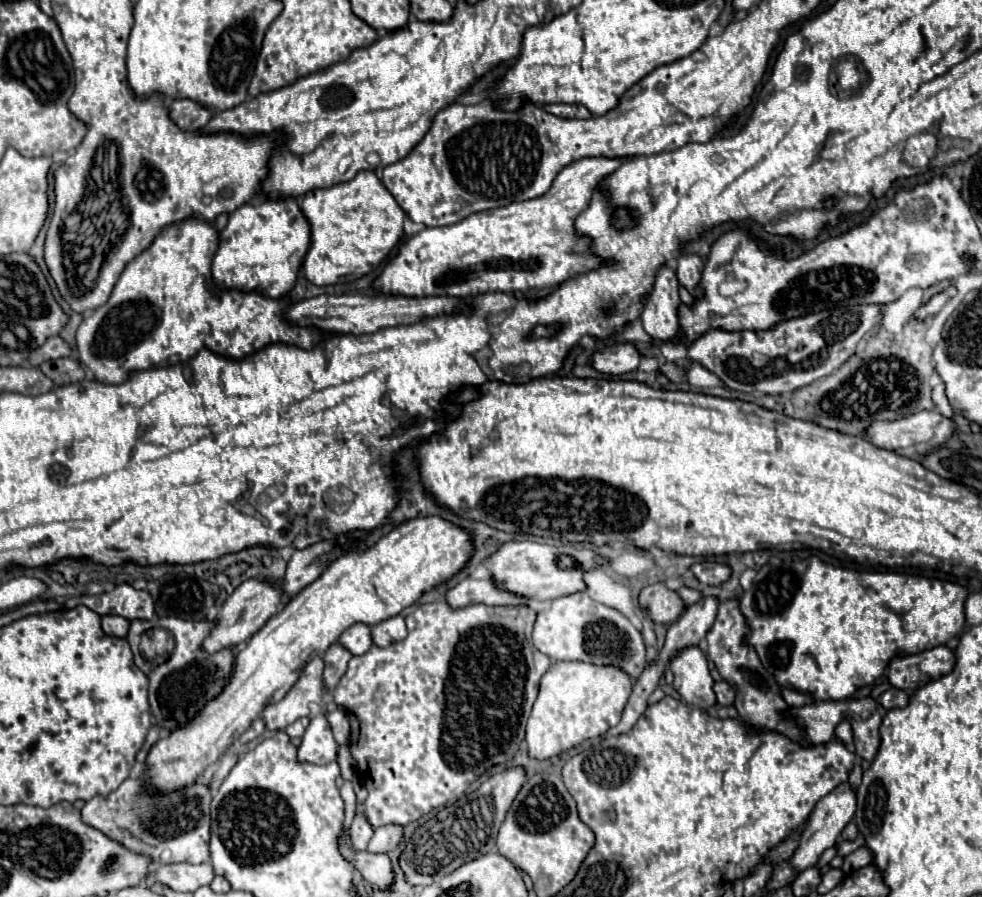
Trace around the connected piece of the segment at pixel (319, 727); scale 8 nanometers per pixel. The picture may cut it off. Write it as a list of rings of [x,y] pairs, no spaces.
[[[325,716],[311,718],[311,724],[307,726],[301,744],[297,748],[297,760],[325,766],[335,758],[337,758],[337,742],[333,740]]]

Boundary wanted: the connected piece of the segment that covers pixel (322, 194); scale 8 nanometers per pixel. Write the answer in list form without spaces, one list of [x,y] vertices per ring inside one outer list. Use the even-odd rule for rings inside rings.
[[[363,170],[353,180],[335,184],[333,188],[309,192],[301,200],[301,212],[305,214],[305,218],[311,226],[311,246],[301,262],[301,274],[317,286],[335,284],[337,278],[341,278],[341,276],[351,276],[351,278],[365,276],[375,266],[379,266],[381,260],[387,258],[387,254],[397,246],[399,238],[403,236],[405,214],[397,206],[393,196],[383,188],[381,180],[375,176],[373,170]]]

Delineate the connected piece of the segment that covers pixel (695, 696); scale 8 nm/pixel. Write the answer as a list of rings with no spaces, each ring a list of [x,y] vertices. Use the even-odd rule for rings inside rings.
[[[699,646],[681,648],[669,660],[669,668],[675,676],[673,688],[683,700],[705,710],[715,706],[717,700],[713,694],[713,678],[707,668],[707,656]]]

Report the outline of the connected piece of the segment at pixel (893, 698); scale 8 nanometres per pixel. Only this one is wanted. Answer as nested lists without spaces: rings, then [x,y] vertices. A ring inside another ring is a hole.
[[[891,688],[887,690],[885,694],[881,694],[879,698],[879,704],[885,706],[887,710],[893,710],[893,708],[905,708],[909,704],[909,694],[905,690],[899,690],[899,688]]]

